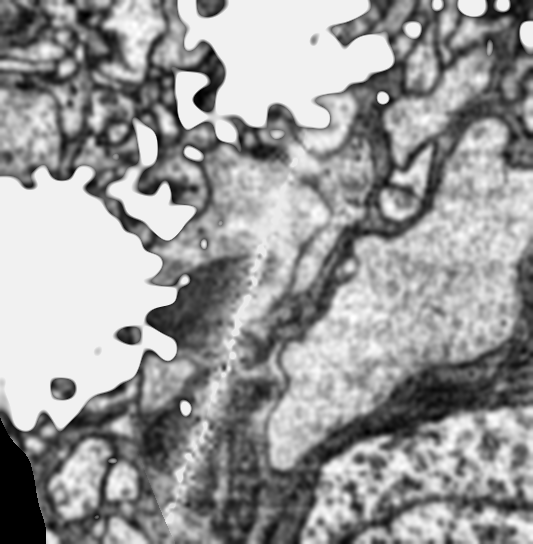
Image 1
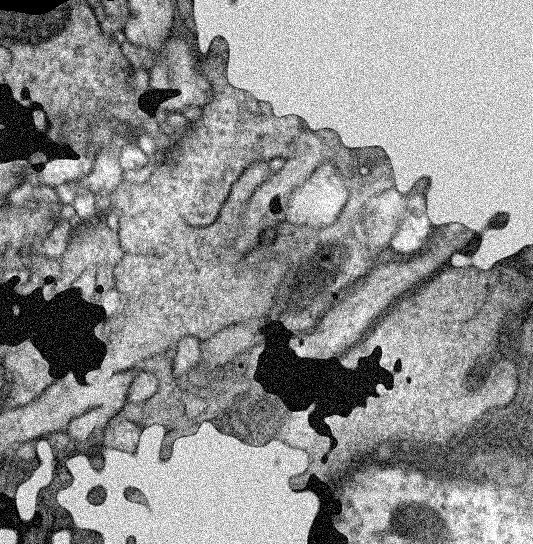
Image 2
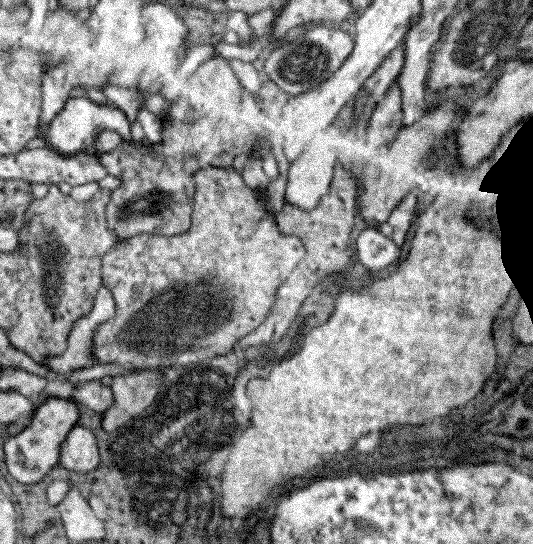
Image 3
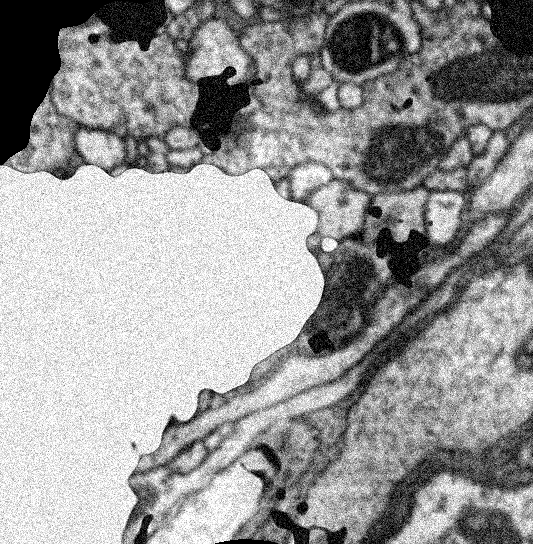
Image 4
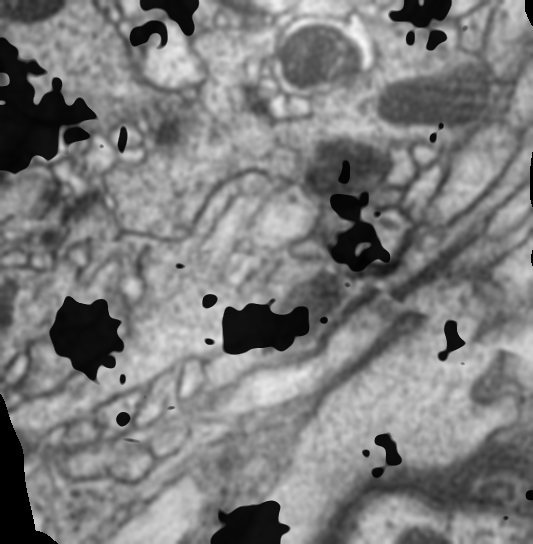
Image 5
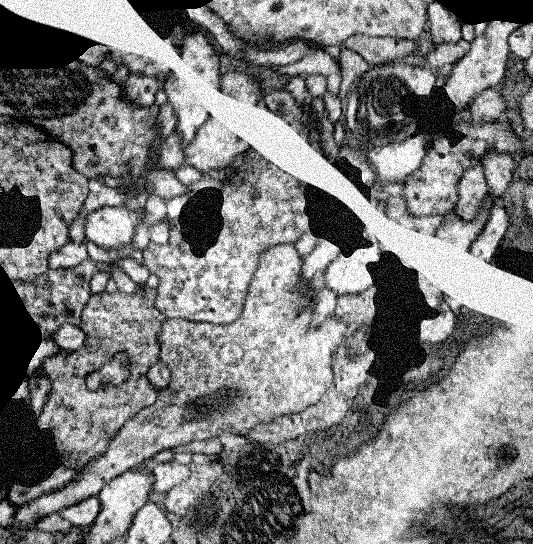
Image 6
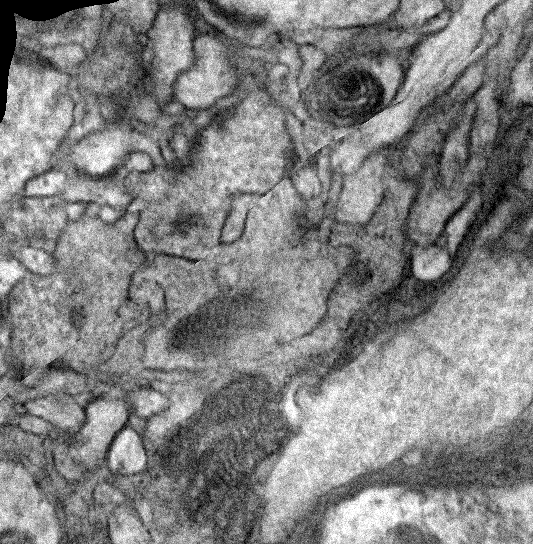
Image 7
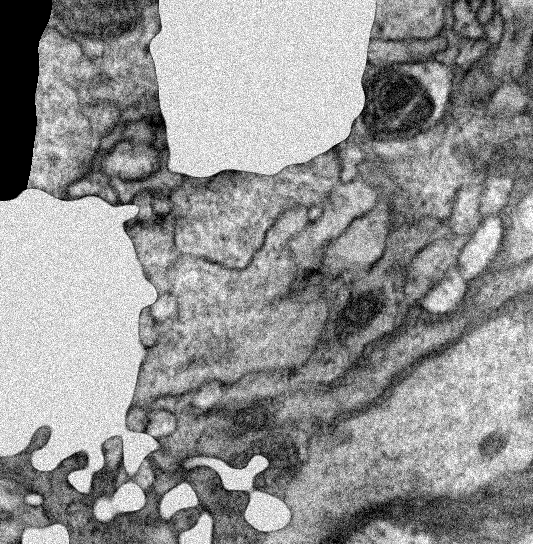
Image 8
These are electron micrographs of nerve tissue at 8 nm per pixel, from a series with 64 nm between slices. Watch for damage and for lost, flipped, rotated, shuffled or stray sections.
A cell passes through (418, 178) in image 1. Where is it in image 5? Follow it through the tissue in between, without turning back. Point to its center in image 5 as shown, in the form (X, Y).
(417, 194)

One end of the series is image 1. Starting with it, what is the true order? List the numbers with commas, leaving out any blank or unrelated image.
1, 3, 7, 6, 8, 2, 5, 4

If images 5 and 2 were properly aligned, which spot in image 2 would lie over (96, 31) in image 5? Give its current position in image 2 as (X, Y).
(101, 53)

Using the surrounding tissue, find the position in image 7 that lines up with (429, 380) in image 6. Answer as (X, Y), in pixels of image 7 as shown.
(422, 316)

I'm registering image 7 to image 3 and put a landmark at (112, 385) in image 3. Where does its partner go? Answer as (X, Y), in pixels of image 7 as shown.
(161, 388)

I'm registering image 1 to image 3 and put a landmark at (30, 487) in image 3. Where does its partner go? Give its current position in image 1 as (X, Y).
(76, 522)

